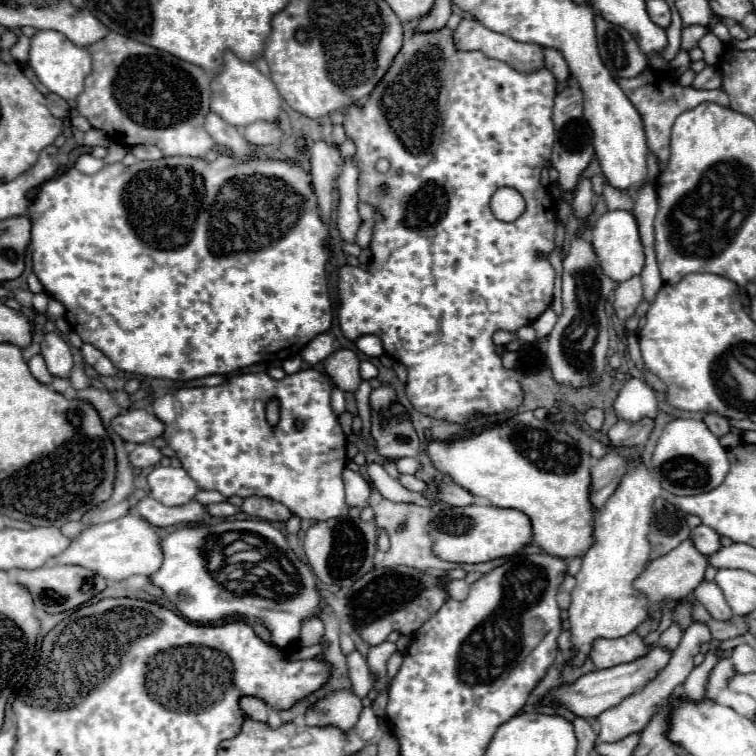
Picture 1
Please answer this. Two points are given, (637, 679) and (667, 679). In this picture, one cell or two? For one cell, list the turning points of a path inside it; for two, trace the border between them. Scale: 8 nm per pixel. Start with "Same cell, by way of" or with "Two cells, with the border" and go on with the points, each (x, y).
Two cells, with the border (595, 718), (607, 709), (621, 704), (625, 697), (638, 693), (645, 685), (653, 681), (669, 664), (670, 658), (673, 656), (673, 650)

